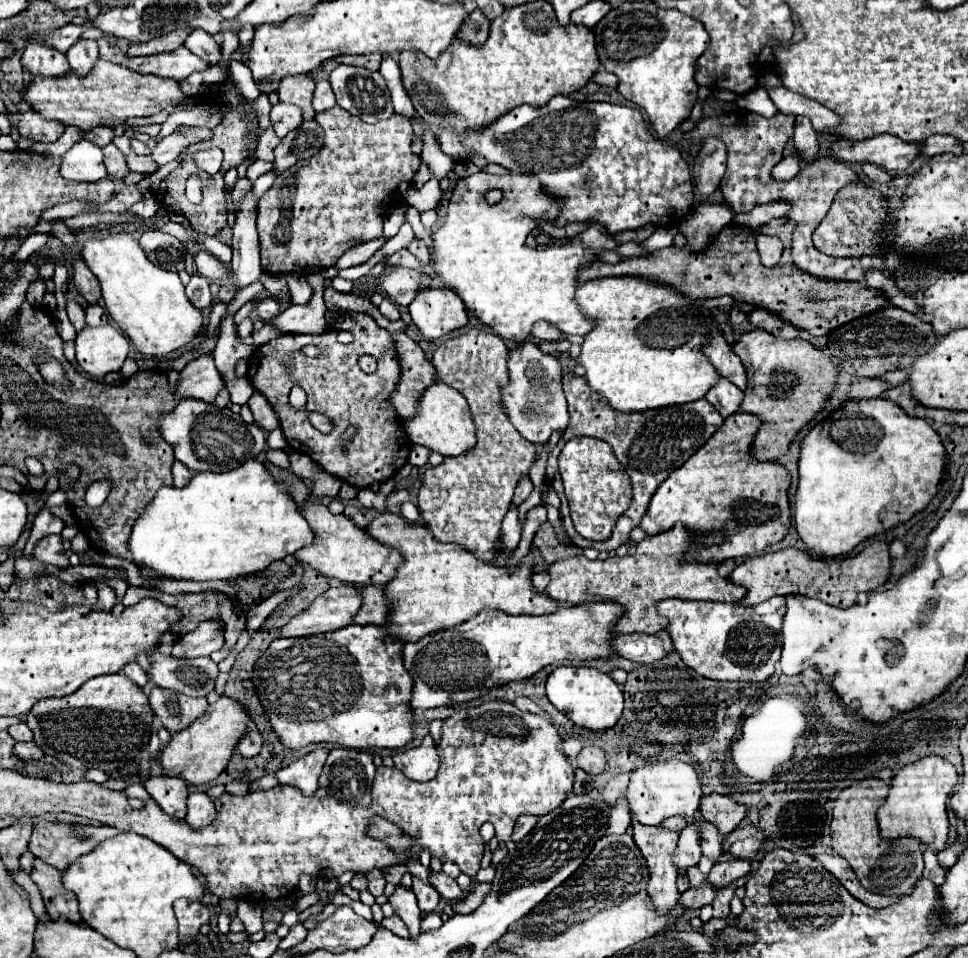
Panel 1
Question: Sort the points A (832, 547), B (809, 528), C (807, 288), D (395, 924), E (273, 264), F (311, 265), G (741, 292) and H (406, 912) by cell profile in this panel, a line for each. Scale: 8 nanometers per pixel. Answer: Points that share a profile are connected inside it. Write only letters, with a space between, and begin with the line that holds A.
A B
C G
D
E F
H

